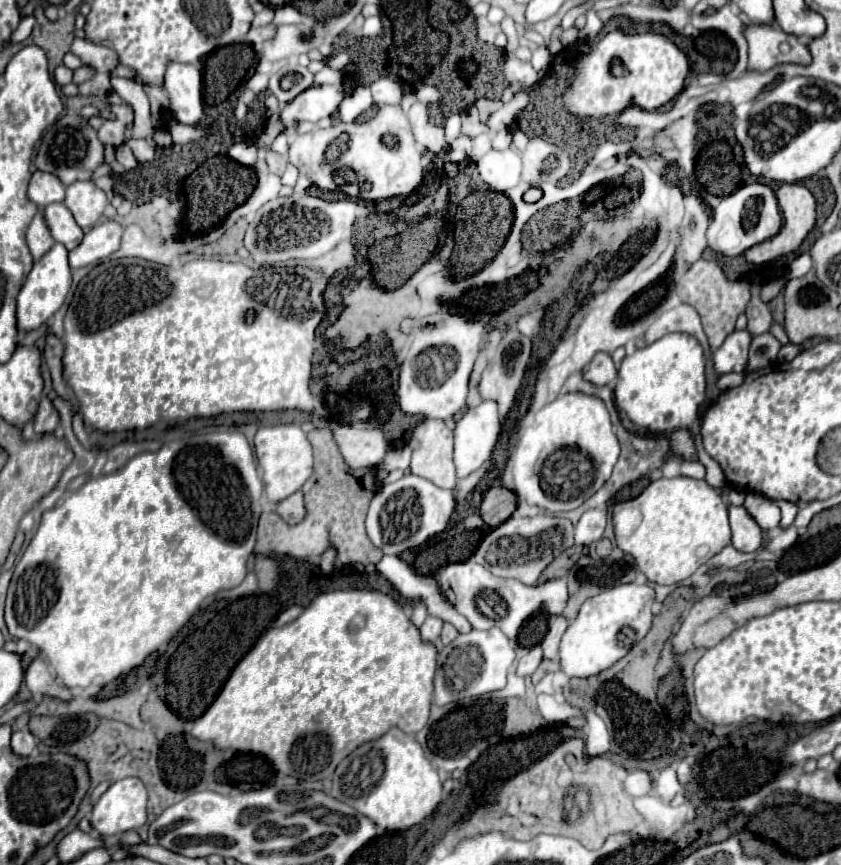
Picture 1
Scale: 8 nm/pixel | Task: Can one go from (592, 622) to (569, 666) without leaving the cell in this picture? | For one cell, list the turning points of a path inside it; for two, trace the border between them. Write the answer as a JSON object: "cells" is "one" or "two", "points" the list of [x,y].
{"cells":"one","points":[[585,644]]}

